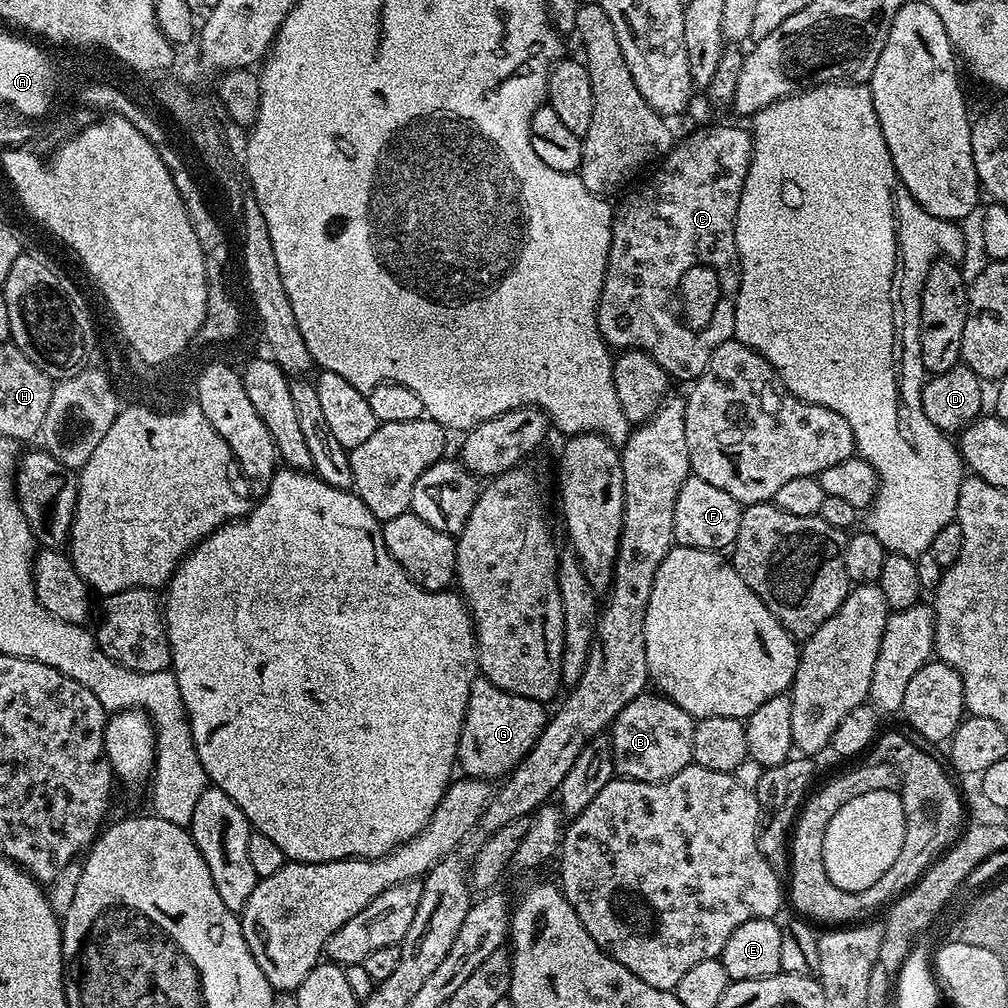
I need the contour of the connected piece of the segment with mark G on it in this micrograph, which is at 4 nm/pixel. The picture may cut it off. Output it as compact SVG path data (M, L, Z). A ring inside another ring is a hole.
M477 675L470 686L460 745L456 751L459 771L464 771L461 773L465 777L489 782L507 777L538 742L546 723L544 708L545 705L539 700L510 694L494 686L485 676Z

